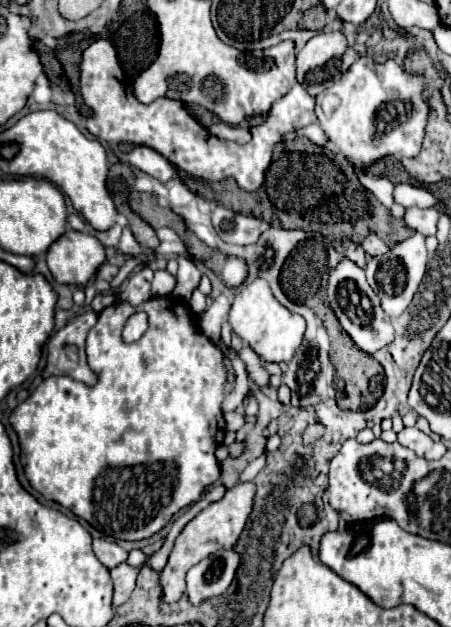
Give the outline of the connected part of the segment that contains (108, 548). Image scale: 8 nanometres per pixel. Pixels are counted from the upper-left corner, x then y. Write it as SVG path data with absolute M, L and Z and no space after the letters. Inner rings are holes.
M105 537L94 538L92 547L98 561L108 569L126 561L126 551L114 540Z

